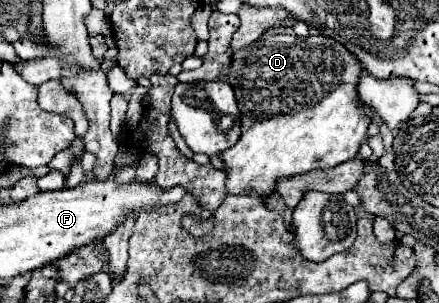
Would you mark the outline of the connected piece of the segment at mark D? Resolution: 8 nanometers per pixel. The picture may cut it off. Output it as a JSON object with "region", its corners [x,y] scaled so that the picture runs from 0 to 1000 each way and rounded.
{"region":[[[626,109],[626,116],[608,116],[581,142],[572,142],[567,155],[558,162],[544,162],[531,188],[531,208],[526,208],[526,234],[522,234],[522,254],[517,267],[531,281],[535,294],[535,320],[540,320],[540,340],[544,340],[544,360],[549,360],[549,452],[544,465],[522,485],[503,525],[513,531],[517,545],[517,637],[531,637],[531,644],[554,644],[563,637],[567,624],[581,624],[585,637],[595,644],[617,644],[622,637],[622,611],[636,584],[663,584],[663,578],[681,578],[681,571],[699,571],[708,558],[745,558],[745,551],[763,551],[772,538],[786,538],[795,525],[809,525],[813,505],[818,505],[818,479],[836,459],[836,419],[845,406],[845,380],[850,366],[841,353],[831,353],[831,340],[822,340],[818,327],[818,307],[813,307],[813,281],[818,281],[818,261],[831,248],[836,234],[822,221],[818,195],[795,175],[795,162],[786,162],[786,149],[772,149],[768,135],[740,122],[740,116],[699,116],[699,122],[677,122],[677,116],[649,116],[649,109]]]}

